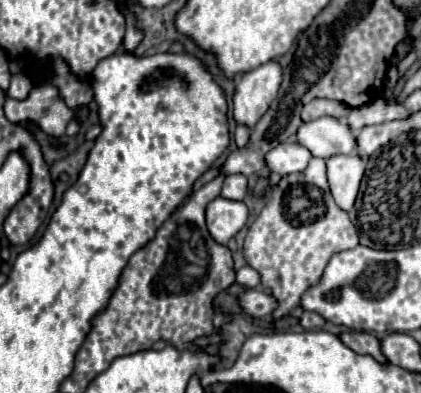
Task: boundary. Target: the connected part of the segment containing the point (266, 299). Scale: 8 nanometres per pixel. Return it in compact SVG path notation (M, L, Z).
M254 288L246 290L242 296L238 296L238 302L240 302L240 308L246 314L254 316L254 318L270 314L274 310L274 306L276 306L276 300L272 296L264 294L260 290L254 290Z

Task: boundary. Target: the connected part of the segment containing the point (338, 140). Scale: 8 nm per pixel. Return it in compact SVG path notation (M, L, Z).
M322 116L312 122L304 122L298 128L298 142L306 146L312 156L330 158L334 154L352 154L356 150L356 138L346 122Z

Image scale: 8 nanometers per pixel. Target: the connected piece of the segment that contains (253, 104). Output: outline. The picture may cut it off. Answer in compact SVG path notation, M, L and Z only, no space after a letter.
M266 62L240 76L232 104L234 120L240 126L252 128L260 116L270 108L282 82L282 68L278 62Z

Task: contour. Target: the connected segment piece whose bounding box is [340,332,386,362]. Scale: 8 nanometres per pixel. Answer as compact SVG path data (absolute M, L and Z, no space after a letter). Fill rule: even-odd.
M346 332L340 336L340 340L352 348L358 354L370 354L374 356L378 362L386 362L386 358L380 352L380 340L372 334L364 334L364 332Z

